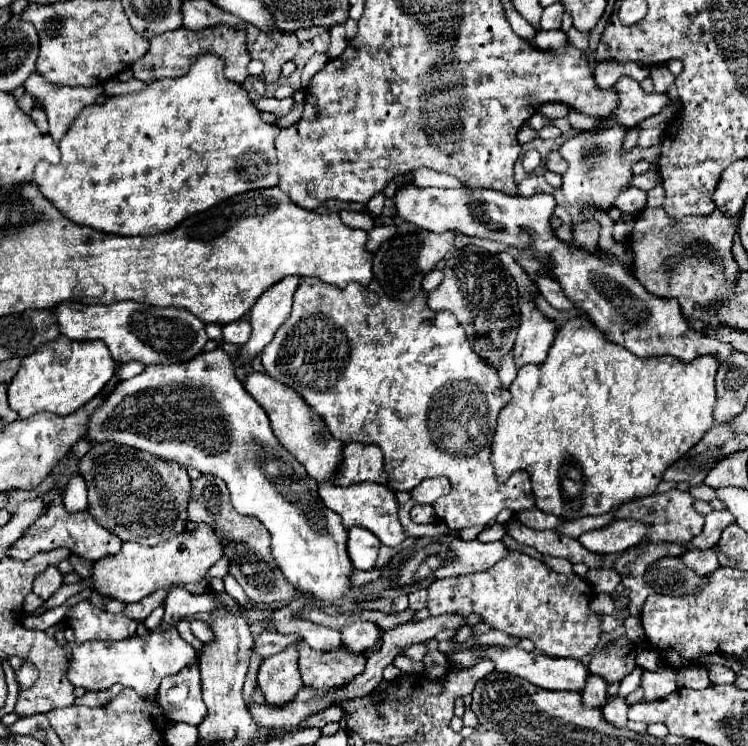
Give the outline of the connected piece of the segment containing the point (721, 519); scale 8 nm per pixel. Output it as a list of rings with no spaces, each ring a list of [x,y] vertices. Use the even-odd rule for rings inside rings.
[[[721,510],[721,512],[711,512],[709,516],[705,516],[705,528],[699,536],[695,536],[691,542],[687,542],[685,546],[685,552],[689,550],[709,550],[717,544],[723,528],[727,524],[731,524],[731,514],[727,510]]]

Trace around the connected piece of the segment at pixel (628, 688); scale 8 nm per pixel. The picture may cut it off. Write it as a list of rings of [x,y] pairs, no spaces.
[[[635,666],[635,670],[631,674],[627,674],[623,680],[621,680],[621,688],[619,688],[619,694],[631,694],[637,686],[639,686],[639,680],[641,680],[641,674],[643,674],[643,668],[641,666]]]

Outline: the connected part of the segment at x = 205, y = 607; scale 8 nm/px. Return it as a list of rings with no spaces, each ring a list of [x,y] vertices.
[[[173,588],[167,598],[165,598],[165,616],[163,616],[163,624],[175,624],[181,616],[193,618],[201,612],[209,612],[211,608],[215,608],[215,598],[211,592],[207,594],[191,594],[185,588]]]

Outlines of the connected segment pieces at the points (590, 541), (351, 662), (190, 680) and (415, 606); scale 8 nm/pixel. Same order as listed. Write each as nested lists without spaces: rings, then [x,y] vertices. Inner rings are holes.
[[[615,520],[601,530],[591,530],[579,536],[579,542],[597,554],[621,554],[631,546],[637,546],[651,532],[649,524],[637,520]]]
[[[299,642],[297,650],[299,650],[299,672],[301,672],[301,678],[303,678],[303,684],[313,686],[315,690],[341,688],[343,684],[351,682],[355,678],[355,674],[361,674],[363,668],[365,668],[363,656],[351,656],[349,652],[343,652],[343,648],[321,654],[321,652],[311,650],[305,642]]]
[[[197,666],[183,670],[177,676],[167,676],[159,686],[157,702],[167,720],[197,726],[207,714]]]
[[[417,590],[409,596],[409,608],[411,610],[421,610],[427,606],[427,590]]]

